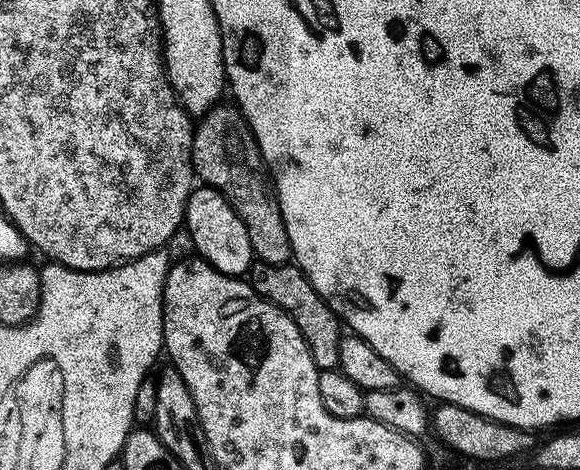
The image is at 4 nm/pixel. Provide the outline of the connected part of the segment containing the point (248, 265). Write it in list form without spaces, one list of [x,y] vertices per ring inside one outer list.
[[[197,185],[188,195],[184,226],[193,248],[196,249],[193,251],[218,272],[231,278],[239,278],[252,269],[254,255],[250,248],[250,236],[246,233],[246,224],[242,224],[238,212],[230,208],[228,201],[213,186]]]

